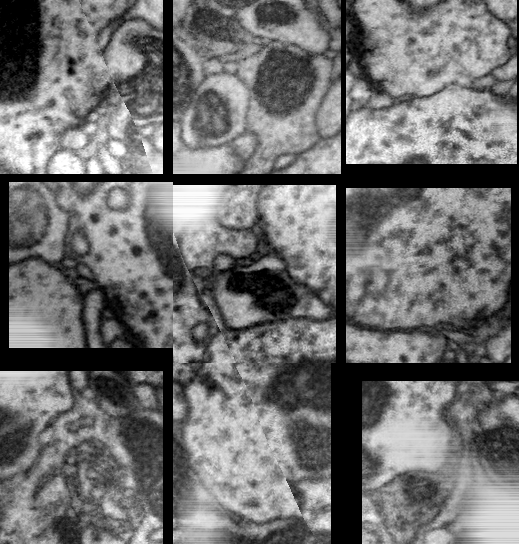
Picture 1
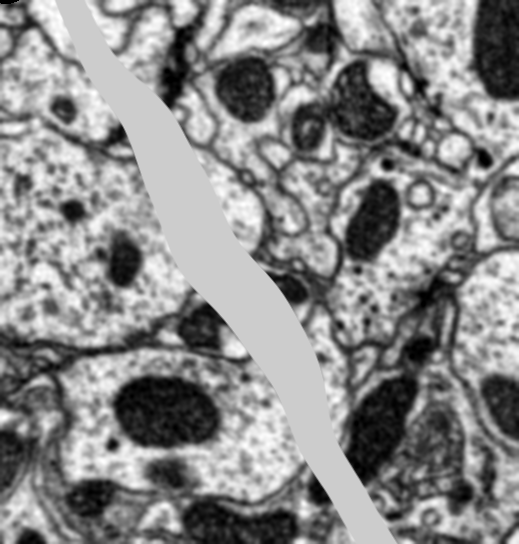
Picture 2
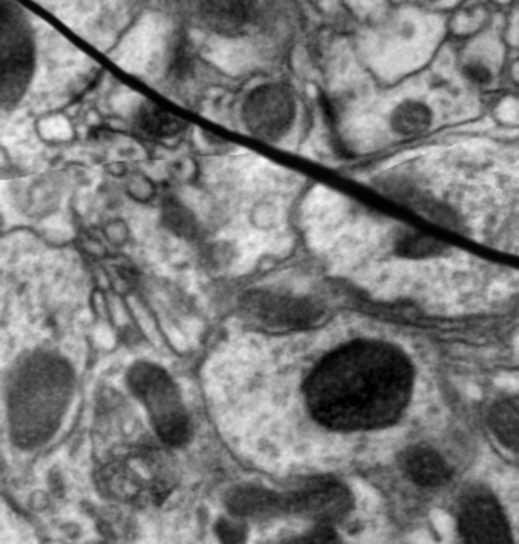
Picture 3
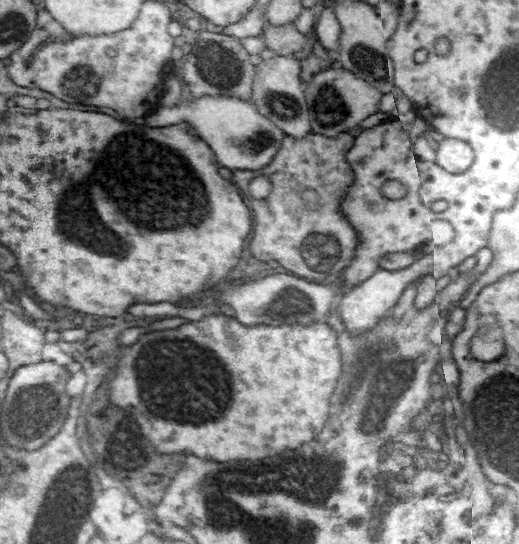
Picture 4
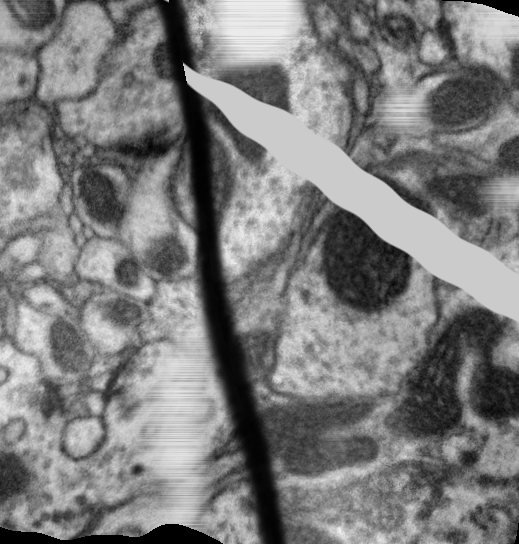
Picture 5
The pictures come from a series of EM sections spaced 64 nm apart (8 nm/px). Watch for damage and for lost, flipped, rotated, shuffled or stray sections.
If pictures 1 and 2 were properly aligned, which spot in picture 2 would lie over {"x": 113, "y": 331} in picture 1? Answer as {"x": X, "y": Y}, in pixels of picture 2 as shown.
{"x": 429, "y": 323}

